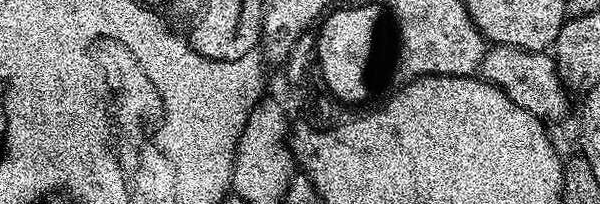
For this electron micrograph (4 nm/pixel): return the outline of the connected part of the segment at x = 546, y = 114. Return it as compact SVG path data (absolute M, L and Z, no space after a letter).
M493 45L486 48L479 73L484 80L501 88L512 101L519 103L523 111L531 111L531 115L546 122L559 121L570 112L570 94L561 84L561 76L557 73L554 58L548 52L536 53L530 49L516 49L510 45Z

